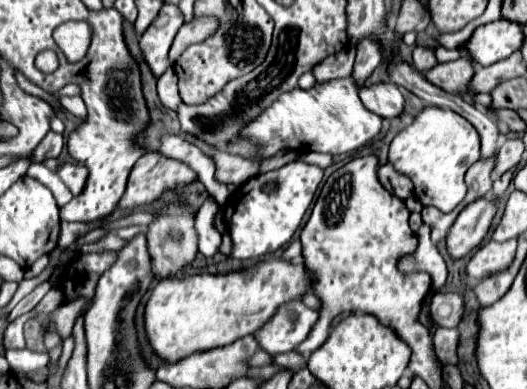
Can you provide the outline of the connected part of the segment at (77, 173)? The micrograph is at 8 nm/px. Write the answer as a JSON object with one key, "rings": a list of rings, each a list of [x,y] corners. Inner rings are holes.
{"rings":[[[60,162],[56,174],[60,176],[60,180],[70,188],[70,192],[74,196],[78,196],[84,188],[84,182],[86,182],[86,176],[88,176],[88,170],[82,166],[82,164],[70,164],[70,162]]]}

